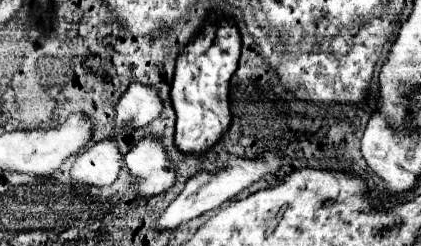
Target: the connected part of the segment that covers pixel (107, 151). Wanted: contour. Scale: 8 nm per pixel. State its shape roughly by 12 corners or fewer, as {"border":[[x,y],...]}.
{"border":[[113,138],[79,154],[71,178],[85,186],[115,182],[123,158]]}

